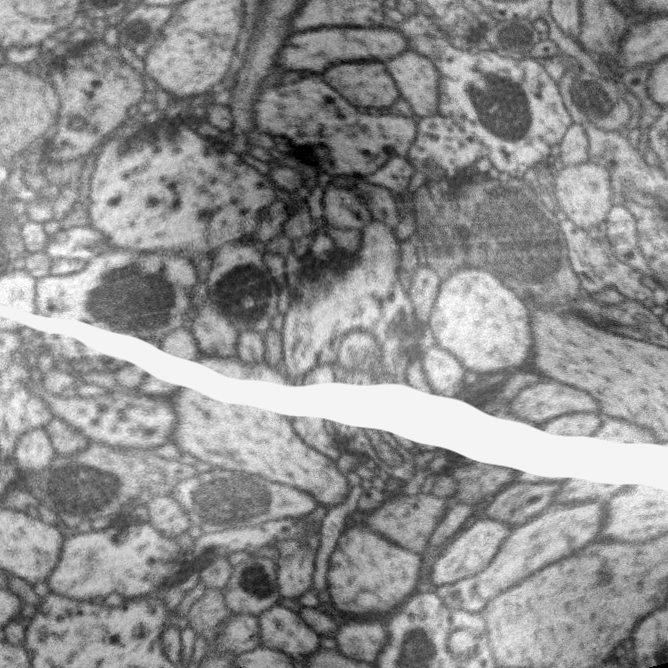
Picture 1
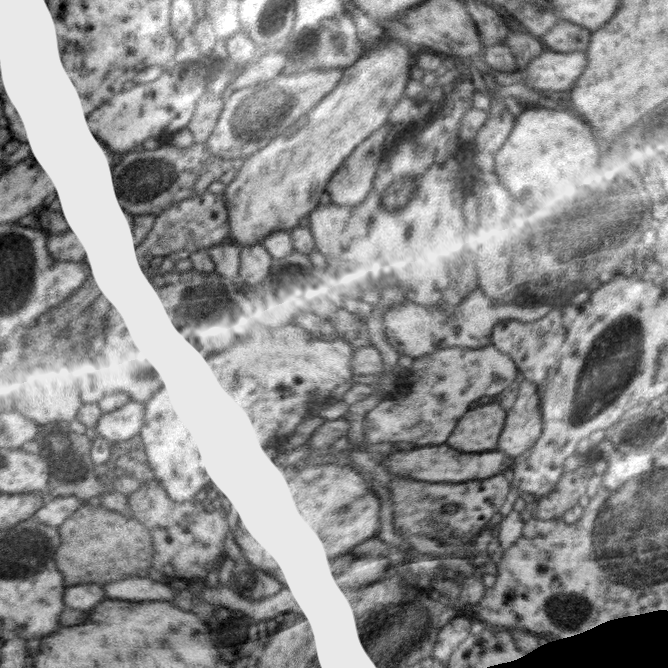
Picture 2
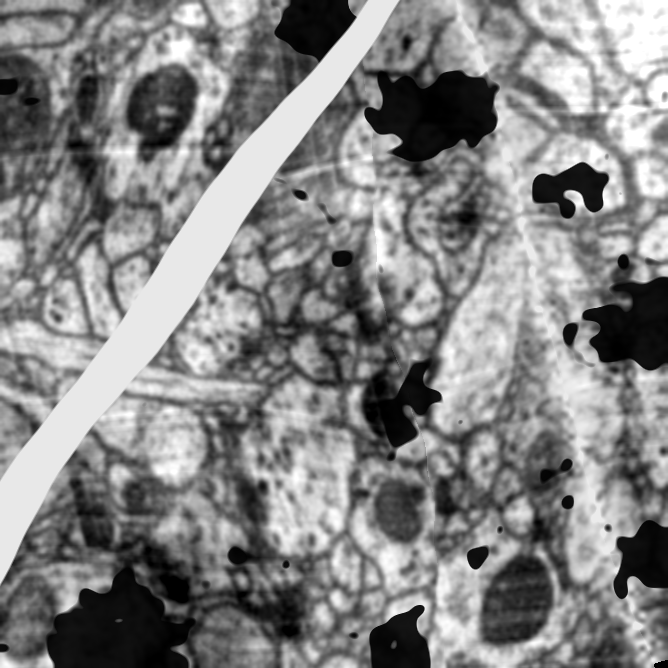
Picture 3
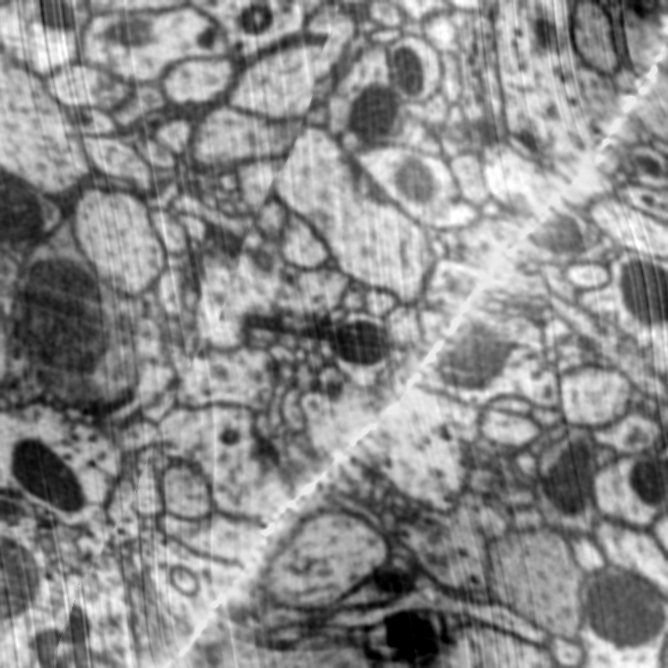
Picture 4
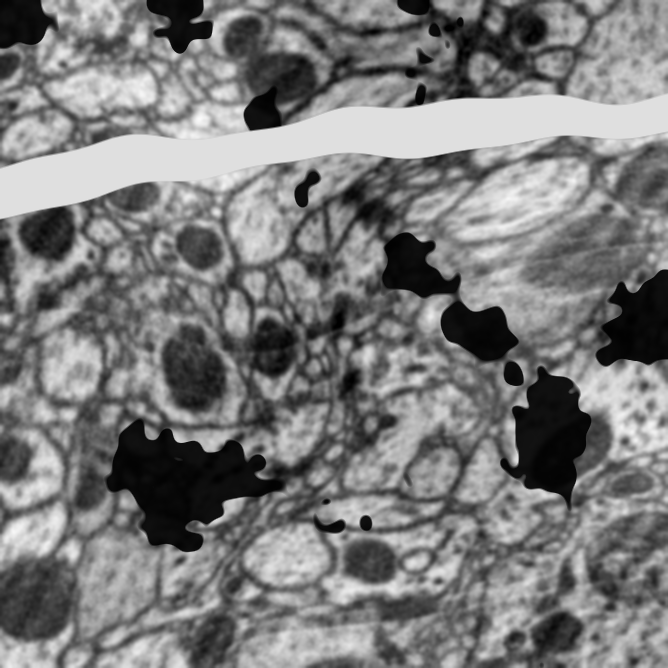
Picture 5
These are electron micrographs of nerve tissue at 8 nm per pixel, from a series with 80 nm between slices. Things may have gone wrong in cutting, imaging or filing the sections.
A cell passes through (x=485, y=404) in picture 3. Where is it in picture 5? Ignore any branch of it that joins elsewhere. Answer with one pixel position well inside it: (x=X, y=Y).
(x=333, y=161)

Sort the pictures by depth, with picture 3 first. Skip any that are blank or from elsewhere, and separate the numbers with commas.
3, 1, 2, 4, 5

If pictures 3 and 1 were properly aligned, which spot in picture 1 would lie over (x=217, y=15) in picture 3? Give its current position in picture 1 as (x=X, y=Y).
(x=572, y=172)

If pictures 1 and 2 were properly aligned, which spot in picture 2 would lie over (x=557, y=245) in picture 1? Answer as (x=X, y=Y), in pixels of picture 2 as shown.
(x=642, y=201)

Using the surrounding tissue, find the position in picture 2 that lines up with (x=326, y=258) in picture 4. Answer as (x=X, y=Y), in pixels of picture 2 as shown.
(x=330, y=193)

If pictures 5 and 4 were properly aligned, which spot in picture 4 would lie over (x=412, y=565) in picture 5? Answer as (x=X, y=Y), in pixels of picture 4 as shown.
(x=187, y=586)

